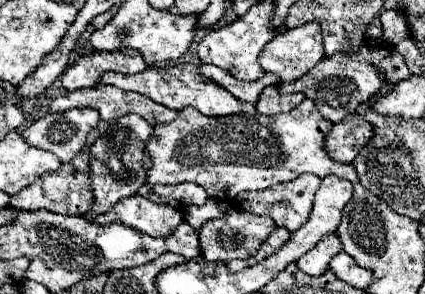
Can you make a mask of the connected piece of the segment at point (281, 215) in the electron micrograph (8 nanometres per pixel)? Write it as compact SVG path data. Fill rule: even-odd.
M302 174L298 176L296 180L290 180L290 182L282 182L278 186L272 186L272 188L266 188L266 190L256 190L256 192L242 192L236 196L236 202L246 210L246 212L252 212L252 214L258 214L258 216L268 216L276 222L276 226L284 226L288 232L294 232L298 230L300 226L304 226L306 218L310 216L310 210L312 210L312 202L314 202L314 194L320 186L320 178L314 176L314 174Z

